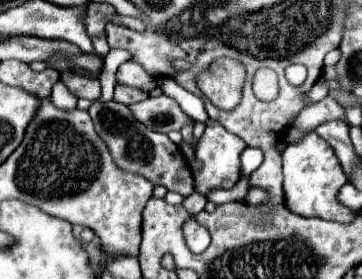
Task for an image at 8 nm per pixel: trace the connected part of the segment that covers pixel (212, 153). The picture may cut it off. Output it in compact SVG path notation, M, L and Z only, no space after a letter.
M215 119L205 121L205 131L201 135L201 139L197 141L197 161L201 163L199 169L193 169L193 185L195 191L201 195L207 195L213 189L231 189L237 181L239 181L239 155L247 145L233 133L229 133L225 127L221 127L221 123L217 123Z

